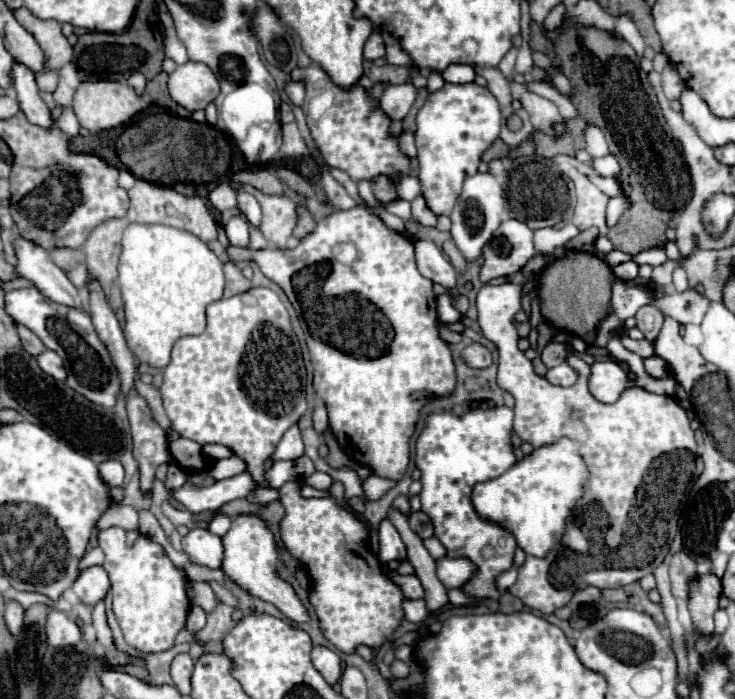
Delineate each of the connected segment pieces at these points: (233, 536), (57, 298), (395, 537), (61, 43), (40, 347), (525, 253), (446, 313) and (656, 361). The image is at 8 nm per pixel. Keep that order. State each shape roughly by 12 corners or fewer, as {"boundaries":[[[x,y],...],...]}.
{"boundaries":[[[239,514],[223,536],[223,570],[293,622],[307,620],[275,574],[277,546],[259,516]],[[13,240],[17,276],[57,304],[83,306],[81,292],[31,240]],[[385,518],[379,524],[381,562],[407,560],[405,544]],[[19,8],[17,22],[41,46],[45,70],[71,62],[59,22]],[[17,326],[23,348],[37,356],[45,344],[27,328]],[[507,220],[485,246],[481,280],[537,256],[533,230]],[[447,294],[437,296],[437,316],[443,324],[463,318]],[[661,356],[643,360],[645,370],[653,378],[663,378],[667,362]]]}

